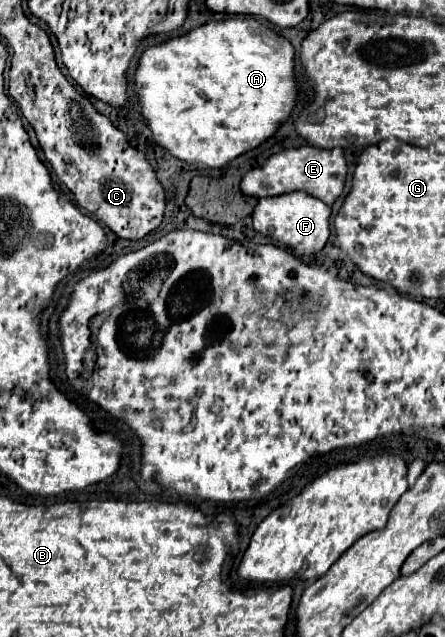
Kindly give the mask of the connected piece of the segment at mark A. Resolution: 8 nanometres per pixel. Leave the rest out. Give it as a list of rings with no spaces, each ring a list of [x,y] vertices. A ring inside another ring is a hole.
[[[231,17],[209,21],[185,35],[169,37],[147,47],[135,69],[133,91],[155,143],[185,163],[219,169],[269,139],[279,123],[291,115],[299,99],[293,65],[293,45],[267,23],[255,17]]]

